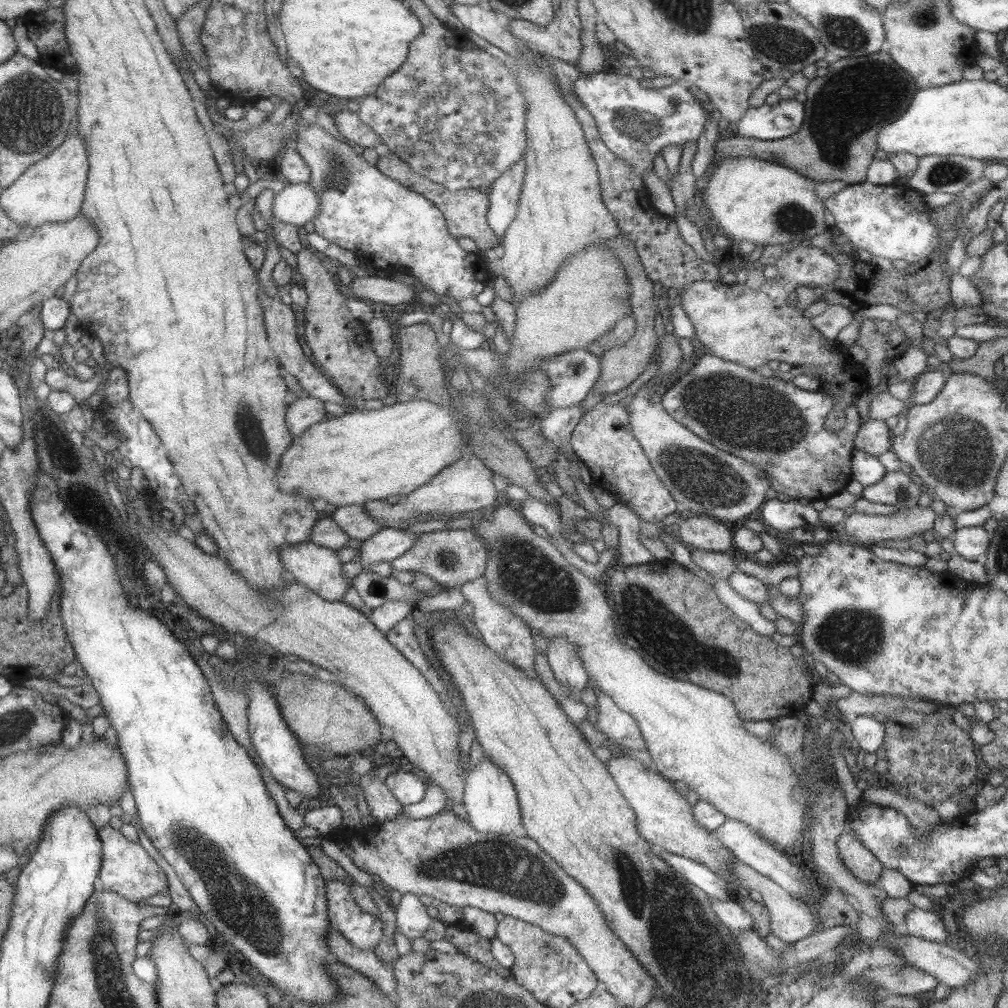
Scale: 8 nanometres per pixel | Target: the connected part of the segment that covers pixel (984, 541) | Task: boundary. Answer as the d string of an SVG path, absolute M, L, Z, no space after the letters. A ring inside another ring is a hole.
M982 526L959 528L953 538L953 552L965 560L983 564L986 561L990 536Z

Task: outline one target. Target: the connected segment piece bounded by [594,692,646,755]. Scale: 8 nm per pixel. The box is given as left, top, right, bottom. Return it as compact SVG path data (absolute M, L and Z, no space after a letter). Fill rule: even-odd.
M596 692L596 701L598 707L594 725L599 732L633 755L646 749L639 727L630 714L619 710L609 696L602 692Z

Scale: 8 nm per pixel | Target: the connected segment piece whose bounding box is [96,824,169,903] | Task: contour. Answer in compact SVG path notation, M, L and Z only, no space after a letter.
M108 824L96 831L102 844L98 877L104 889L116 892L134 903L160 892L168 892L169 886L163 870L138 842L128 841L116 828L111 828Z

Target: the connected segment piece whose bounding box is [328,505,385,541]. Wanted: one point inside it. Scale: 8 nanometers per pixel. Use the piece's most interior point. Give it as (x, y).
(357, 525)

